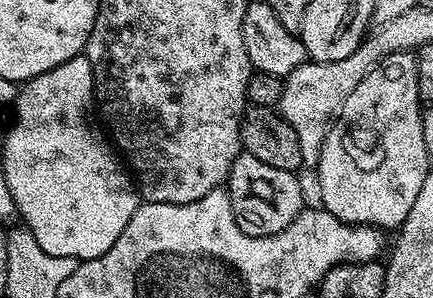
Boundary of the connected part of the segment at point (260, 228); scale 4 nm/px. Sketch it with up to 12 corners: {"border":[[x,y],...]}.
{"border":[[248,151],[228,191],[240,230],[271,236],[304,207],[293,172]]}

